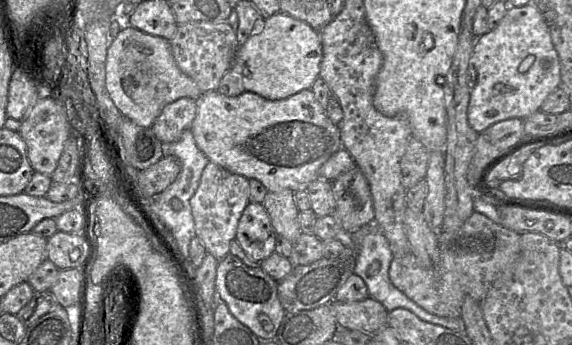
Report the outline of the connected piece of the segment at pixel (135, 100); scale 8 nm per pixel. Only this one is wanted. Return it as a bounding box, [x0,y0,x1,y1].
[105,23,202,127]

